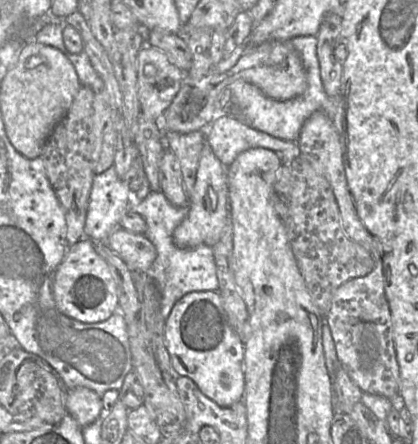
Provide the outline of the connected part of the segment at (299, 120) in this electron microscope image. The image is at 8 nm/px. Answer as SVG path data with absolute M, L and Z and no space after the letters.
M317 35L296 36L289 44L299 54L306 72L307 87L305 91L289 100L274 100L267 97L257 86L245 81L236 80L228 88L231 90L231 105L239 112L244 123L267 133L275 138L297 142L299 133L306 120L315 112L323 111L333 121L337 131L343 137L343 93L341 85L340 98L331 99L324 91L320 76L319 61L316 53Z

